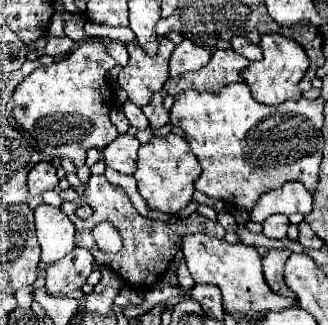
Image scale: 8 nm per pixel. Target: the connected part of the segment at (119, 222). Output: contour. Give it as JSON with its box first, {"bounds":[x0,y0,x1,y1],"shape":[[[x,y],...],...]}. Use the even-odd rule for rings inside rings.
{"bounds":[69,174,225,288],"shape":[[[91,174],[89,176],[89,180],[85,184],[85,202],[95,210],[89,220],[79,220],[77,216],[73,216],[73,212],[69,212],[71,214],[69,218],[73,220],[73,224],[77,228],[75,244],[83,246],[83,248],[89,248],[99,264],[109,266],[127,284],[141,286],[141,288],[147,288],[147,286],[151,286],[151,284],[155,284],[157,280],[163,278],[169,262],[173,260],[173,256],[179,250],[179,244],[183,242],[183,236],[197,234],[197,232],[207,232],[209,236],[217,236],[219,240],[225,236],[225,228],[219,222],[211,222],[211,220],[207,220],[205,216],[199,216],[199,214],[193,214],[187,220],[181,220],[177,224],[169,224],[169,222],[161,222],[161,220],[149,220],[149,218],[141,216],[135,210],[135,206],[131,204],[129,196],[121,188],[113,186],[103,174],[99,174],[99,176]],[[101,220],[111,222],[121,232],[121,236],[123,236],[123,250],[121,252],[117,252],[117,254],[103,254],[95,246],[95,242],[91,238],[91,228],[95,224],[99,224]]]}

